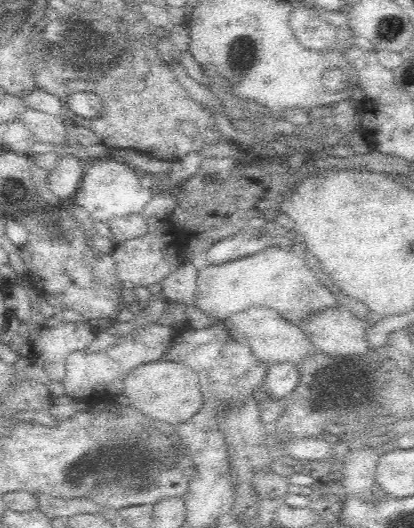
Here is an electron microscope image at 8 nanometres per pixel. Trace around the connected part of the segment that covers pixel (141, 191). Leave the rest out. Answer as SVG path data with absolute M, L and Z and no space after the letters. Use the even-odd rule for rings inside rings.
M91 159L91 164L86 165L79 187L69 203L85 207L91 219L97 221L98 226L103 225L103 227L106 227L111 218L127 214L141 214L144 212L145 205L156 194L155 188L141 186L142 175L142 171L134 169L120 159L117 161Z

